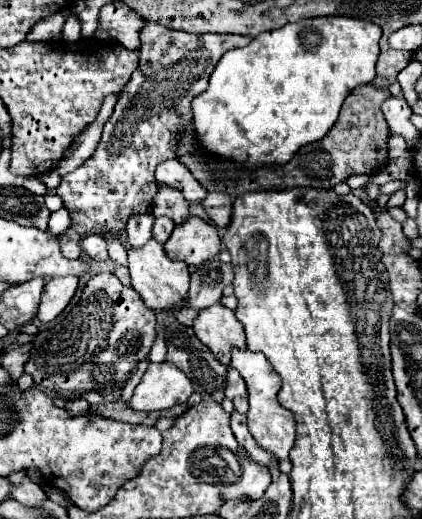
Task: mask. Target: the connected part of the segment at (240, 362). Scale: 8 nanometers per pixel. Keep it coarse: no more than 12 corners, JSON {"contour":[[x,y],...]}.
{"contour":[[235,349],[247,383],[247,425],[275,459],[295,445],[295,419],[277,401],[281,379],[265,355]]}

